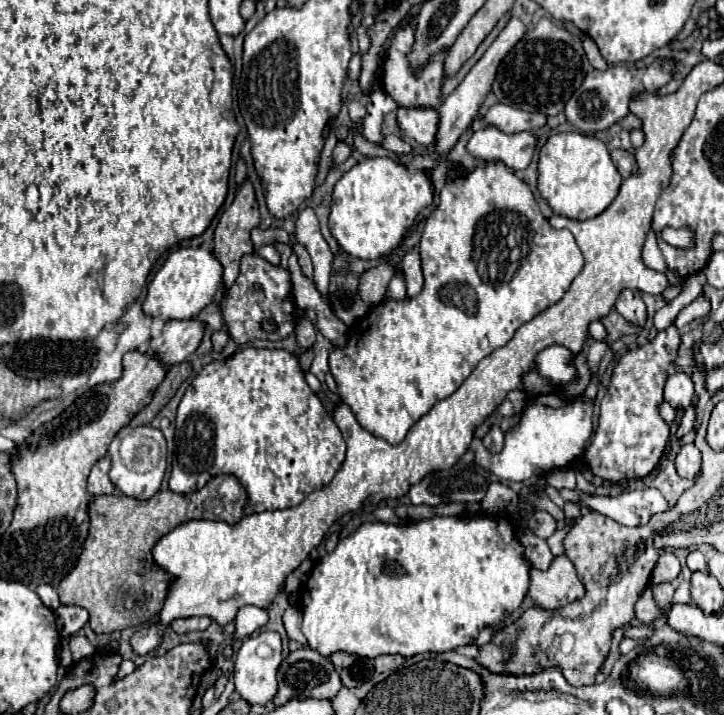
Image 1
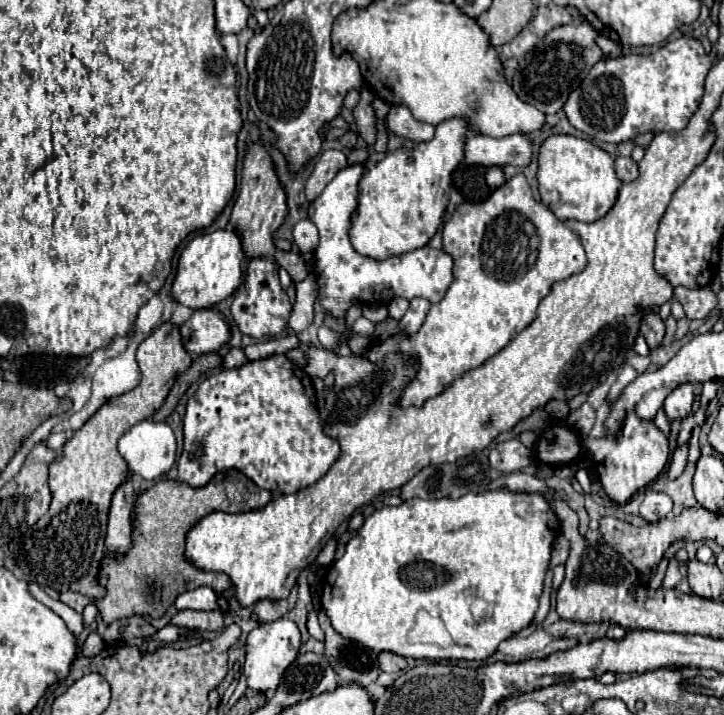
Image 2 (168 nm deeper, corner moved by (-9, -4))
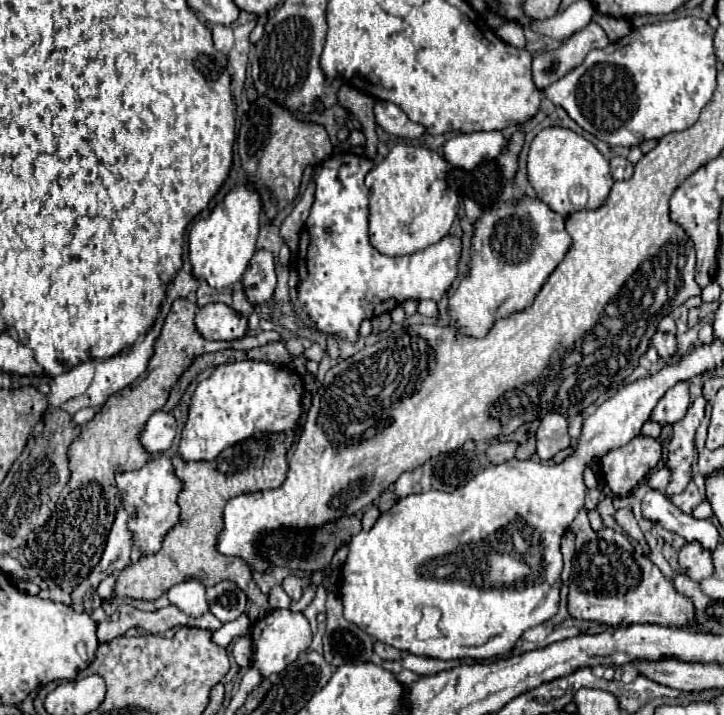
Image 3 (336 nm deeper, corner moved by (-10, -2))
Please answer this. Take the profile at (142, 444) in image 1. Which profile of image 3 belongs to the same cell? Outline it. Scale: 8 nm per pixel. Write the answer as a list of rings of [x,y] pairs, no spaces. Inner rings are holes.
[[[154,412],[138,434],[140,444],[150,456],[164,454],[172,448],[172,440],[176,434],[176,420],[168,412]]]

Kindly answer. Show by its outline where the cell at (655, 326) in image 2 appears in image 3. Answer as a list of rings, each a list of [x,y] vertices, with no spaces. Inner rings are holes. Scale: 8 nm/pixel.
[[[656,332],[656,334],[652,336],[652,346],[658,350],[658,354],[660,354],[662,358],[670,358],[670,356],[674,356],[674,352],[676,352],[676,338],[674,338],[674,334]]]

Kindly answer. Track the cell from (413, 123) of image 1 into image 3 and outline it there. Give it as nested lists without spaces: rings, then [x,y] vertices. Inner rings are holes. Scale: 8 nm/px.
[[[378,100],[376,106],[374,106],[374,114],[376,114],[378,126],[382,126],[388,134],[416,140],[416,138],[420,138],[420,136],[426,132],[426,128],[424,128],[422,124],[412,122],[412,120],[402,112],[402,108],[398,108],[398,106],[392,104],[392,102]]]

